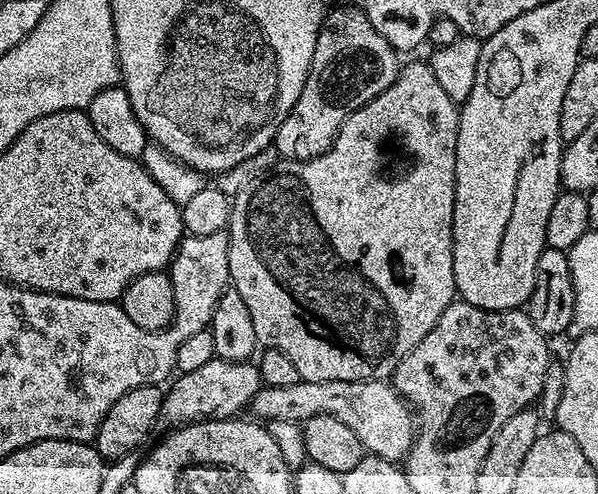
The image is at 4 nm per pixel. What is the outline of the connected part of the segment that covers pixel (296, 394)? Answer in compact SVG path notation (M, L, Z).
M387 380L382 381L302 381L286 387L264 385L256 392L250 406L251 416L261 422L297 421L303 423L314 415L334 415L346 423L371 456L393 463L405 460L414 440L414 417L405 400Z

